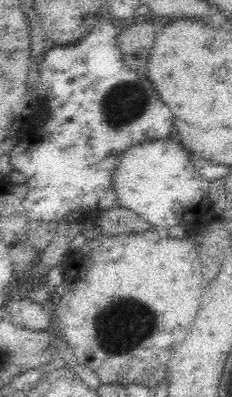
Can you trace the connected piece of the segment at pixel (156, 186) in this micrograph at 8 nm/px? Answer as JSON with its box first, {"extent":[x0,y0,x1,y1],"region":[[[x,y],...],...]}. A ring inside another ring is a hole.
{"extent":[112,139,210,232],"region":[[[157,139],[157,142],[132,146],[119,158],[112,179],[118,206],[133,210],[159,232],[191,220],[197,212],[197,206],[209,194],[210,181],[193,168],[187,152],[175,140]]]}

